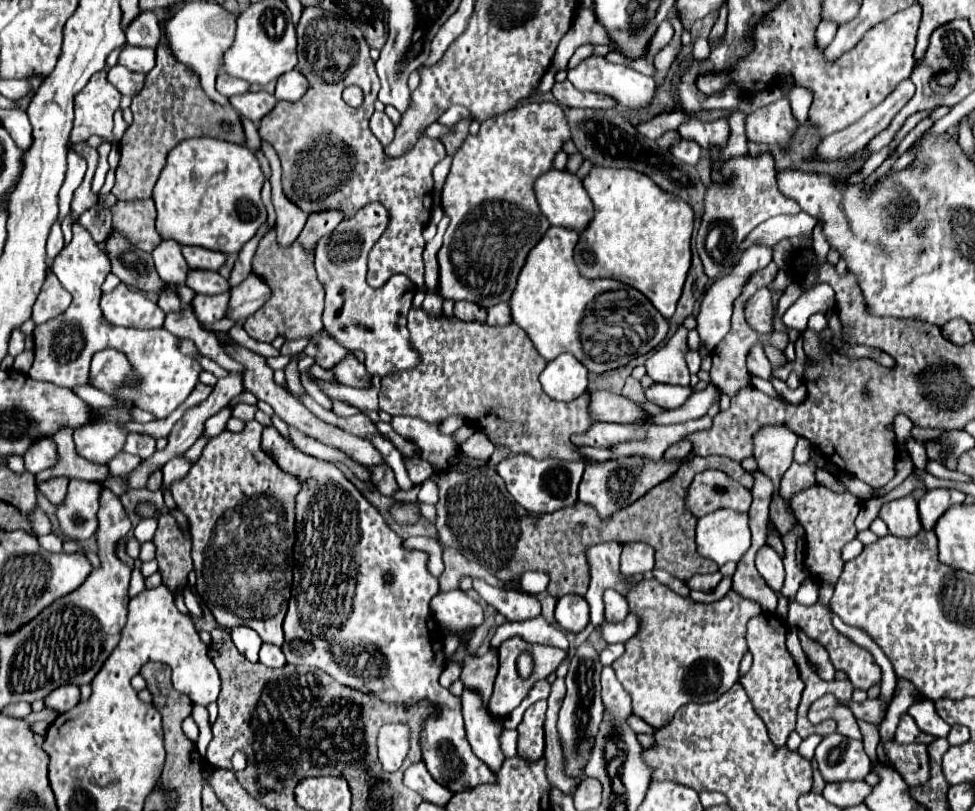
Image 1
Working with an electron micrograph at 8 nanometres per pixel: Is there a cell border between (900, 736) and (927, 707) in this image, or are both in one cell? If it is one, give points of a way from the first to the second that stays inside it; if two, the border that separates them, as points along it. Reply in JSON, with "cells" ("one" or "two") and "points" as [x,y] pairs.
{"cells":"two","points":[[907,713],[910,714],[910,717],[914,718],[914,721],[917,723],[918,729],[921,729],[922,733],[934,736],[937,739]]}

